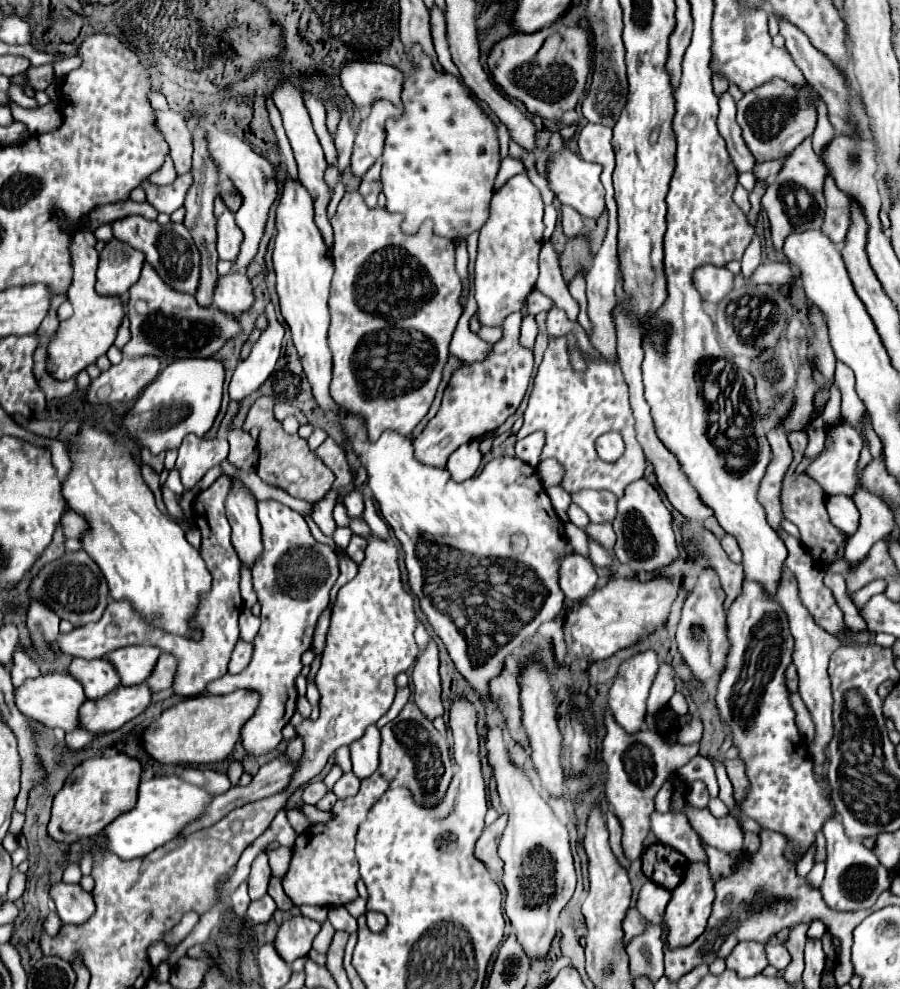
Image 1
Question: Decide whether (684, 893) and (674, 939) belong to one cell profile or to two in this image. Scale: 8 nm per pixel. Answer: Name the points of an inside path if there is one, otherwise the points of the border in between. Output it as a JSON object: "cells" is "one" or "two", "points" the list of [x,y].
{"cells":"one","points":[[681,928]]}

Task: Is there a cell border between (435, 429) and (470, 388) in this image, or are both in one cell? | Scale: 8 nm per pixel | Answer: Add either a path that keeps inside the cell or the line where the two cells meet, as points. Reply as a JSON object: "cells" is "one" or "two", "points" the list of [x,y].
{"cells":"one","points":[[455,408]]}

